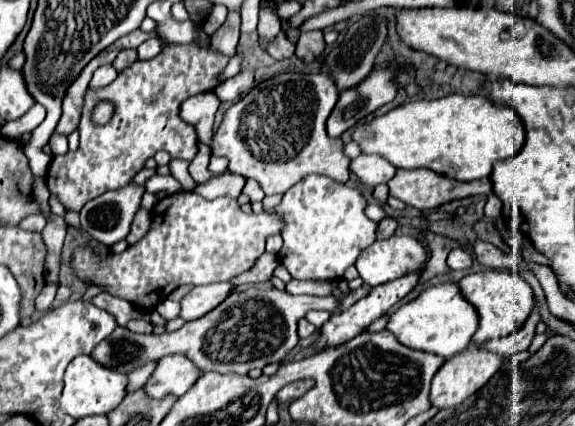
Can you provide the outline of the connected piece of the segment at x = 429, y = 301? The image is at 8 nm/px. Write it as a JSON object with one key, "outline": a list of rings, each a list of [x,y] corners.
{"outline":[[[443,282],[423,290],[415,300],[403,304],[397,312],[393,312],[387,324],[387,330],[391,330],[403,346],[433,352],[443,358],[451,358],[463,352],[469,346],[477,328],[479,328],[479,314],[475,312],[475,306],[467,302],[459,284],[455,282]]]}

